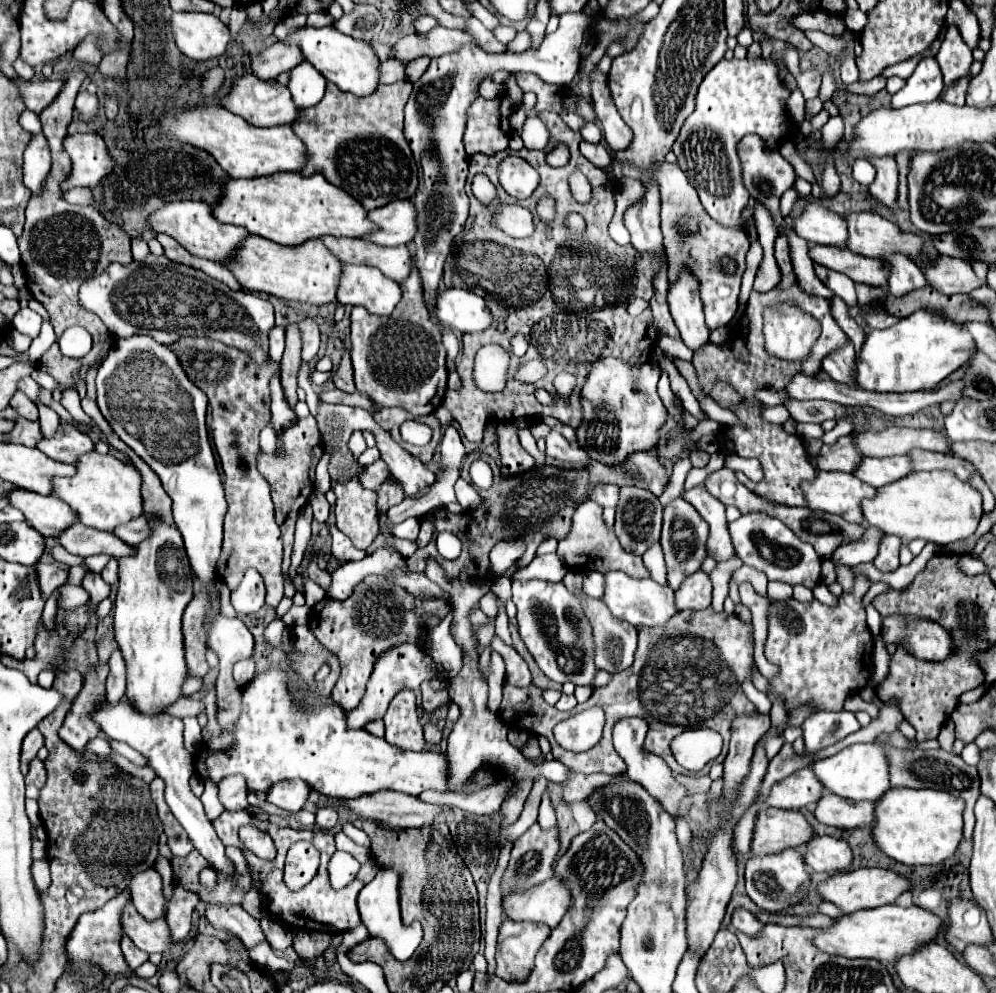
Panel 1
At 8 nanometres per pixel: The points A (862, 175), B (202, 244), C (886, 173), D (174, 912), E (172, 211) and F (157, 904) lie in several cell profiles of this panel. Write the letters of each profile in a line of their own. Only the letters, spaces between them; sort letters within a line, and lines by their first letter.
A
B E
C
D
F

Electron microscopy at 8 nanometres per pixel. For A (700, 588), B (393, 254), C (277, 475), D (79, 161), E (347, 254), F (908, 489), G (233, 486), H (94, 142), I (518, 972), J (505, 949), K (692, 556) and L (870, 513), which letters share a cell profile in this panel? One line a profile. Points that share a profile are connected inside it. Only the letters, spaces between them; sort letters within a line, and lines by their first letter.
A
B E
C
D H
F L
G
I J
K

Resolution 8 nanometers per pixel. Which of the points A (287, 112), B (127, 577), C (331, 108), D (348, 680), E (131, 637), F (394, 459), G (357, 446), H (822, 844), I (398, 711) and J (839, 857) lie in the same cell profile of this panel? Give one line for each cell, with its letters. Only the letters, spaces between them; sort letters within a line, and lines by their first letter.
A
B E
C
D
F
G
H J
I

